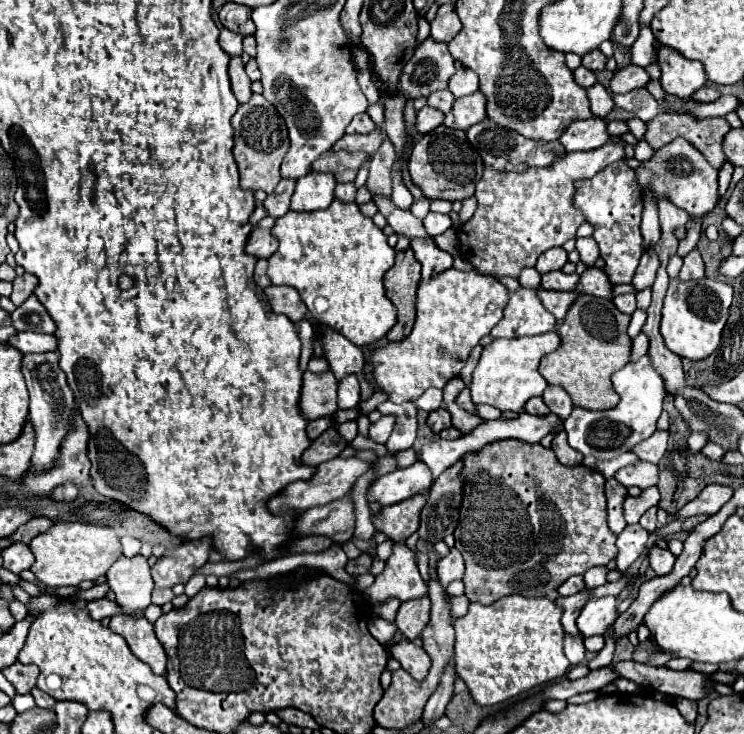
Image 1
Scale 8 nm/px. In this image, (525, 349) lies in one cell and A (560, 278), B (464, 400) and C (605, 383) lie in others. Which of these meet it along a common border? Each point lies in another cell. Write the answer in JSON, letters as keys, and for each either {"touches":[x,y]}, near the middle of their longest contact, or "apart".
{"A":"apart","B":{"touches":[471,396]},"C":{"touches":[547,354]}}

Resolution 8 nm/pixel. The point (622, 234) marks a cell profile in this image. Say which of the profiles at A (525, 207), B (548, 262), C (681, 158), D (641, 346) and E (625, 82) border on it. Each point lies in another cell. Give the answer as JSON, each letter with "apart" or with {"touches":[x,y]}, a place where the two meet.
{"A":{"touches":[587,178]},"B":"apart","C":{"touches":[637,180]},"D":"apart","E":"apart"}

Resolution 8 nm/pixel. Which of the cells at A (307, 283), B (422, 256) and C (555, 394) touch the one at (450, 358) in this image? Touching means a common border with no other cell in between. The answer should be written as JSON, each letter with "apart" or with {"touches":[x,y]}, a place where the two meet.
{"A":{"touches":[414,319]},"B":{"touches":[436,275]},"C":"apart"}

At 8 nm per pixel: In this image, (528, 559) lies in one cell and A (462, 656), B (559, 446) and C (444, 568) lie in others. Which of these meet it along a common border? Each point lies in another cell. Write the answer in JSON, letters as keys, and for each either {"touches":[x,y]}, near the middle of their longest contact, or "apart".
{"A":{"touches":[510,595]},"B":{"touches":[561,462]},"C":{"touches":[463,559]}}

